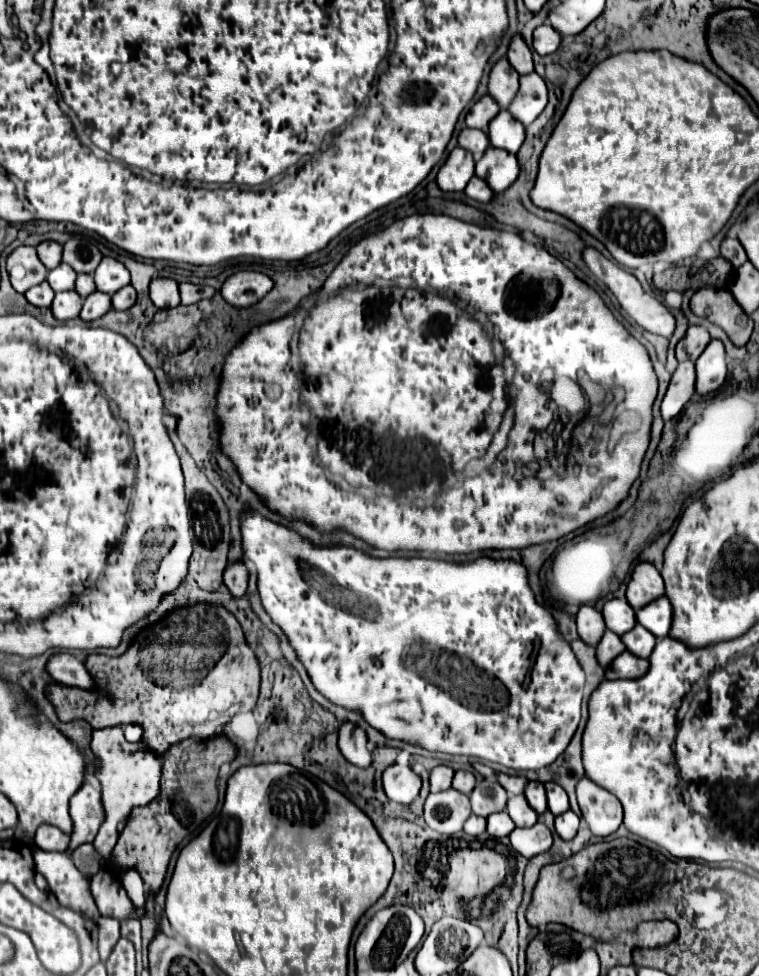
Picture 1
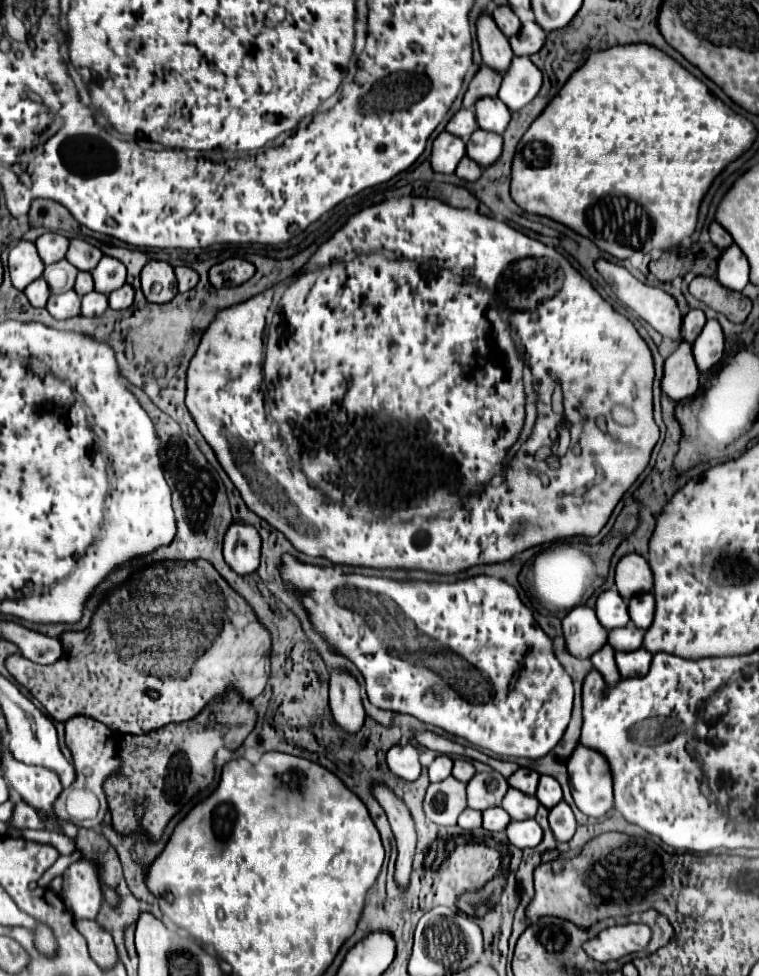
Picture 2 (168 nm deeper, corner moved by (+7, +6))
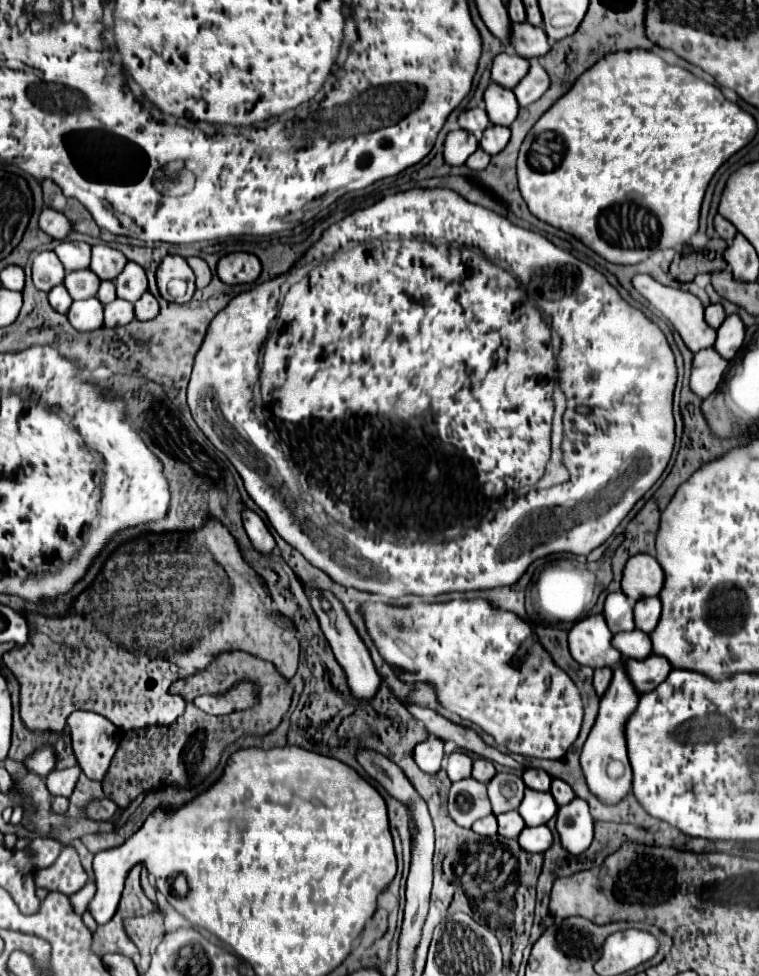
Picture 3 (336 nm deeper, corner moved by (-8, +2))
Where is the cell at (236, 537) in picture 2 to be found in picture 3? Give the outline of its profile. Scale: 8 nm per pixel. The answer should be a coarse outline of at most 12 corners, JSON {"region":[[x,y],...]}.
{"region":[[242,508],[242,524],[256,548],[270,554],[276,542],[264,520]]}

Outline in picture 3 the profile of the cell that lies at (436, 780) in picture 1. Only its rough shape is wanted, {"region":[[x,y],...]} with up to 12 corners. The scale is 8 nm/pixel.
{"region":[[464,752],[448,756],[446,772],[452,782],[468,778],[472,758]]}

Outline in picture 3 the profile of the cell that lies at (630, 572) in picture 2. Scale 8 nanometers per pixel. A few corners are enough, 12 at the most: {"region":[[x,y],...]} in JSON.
{"region":[[650,554],[632,556],[622,572],[622,592],[658,596],[664,572]]}

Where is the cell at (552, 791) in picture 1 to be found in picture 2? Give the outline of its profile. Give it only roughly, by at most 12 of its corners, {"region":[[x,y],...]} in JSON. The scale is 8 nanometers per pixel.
{"region":[[541,776],[535,798],[545,808],[563,800],[559,782]]}

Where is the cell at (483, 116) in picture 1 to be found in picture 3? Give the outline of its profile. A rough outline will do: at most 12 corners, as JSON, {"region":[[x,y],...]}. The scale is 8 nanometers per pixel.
{"region":[[514,52],[494,58],[492,80],[514,88],[530,62]]}

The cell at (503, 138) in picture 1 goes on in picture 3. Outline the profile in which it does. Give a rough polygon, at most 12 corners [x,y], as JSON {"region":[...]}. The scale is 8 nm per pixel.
{"region":[[496,82],[484,92],[492,124],[510,126],[518,116],[514,92]]}

